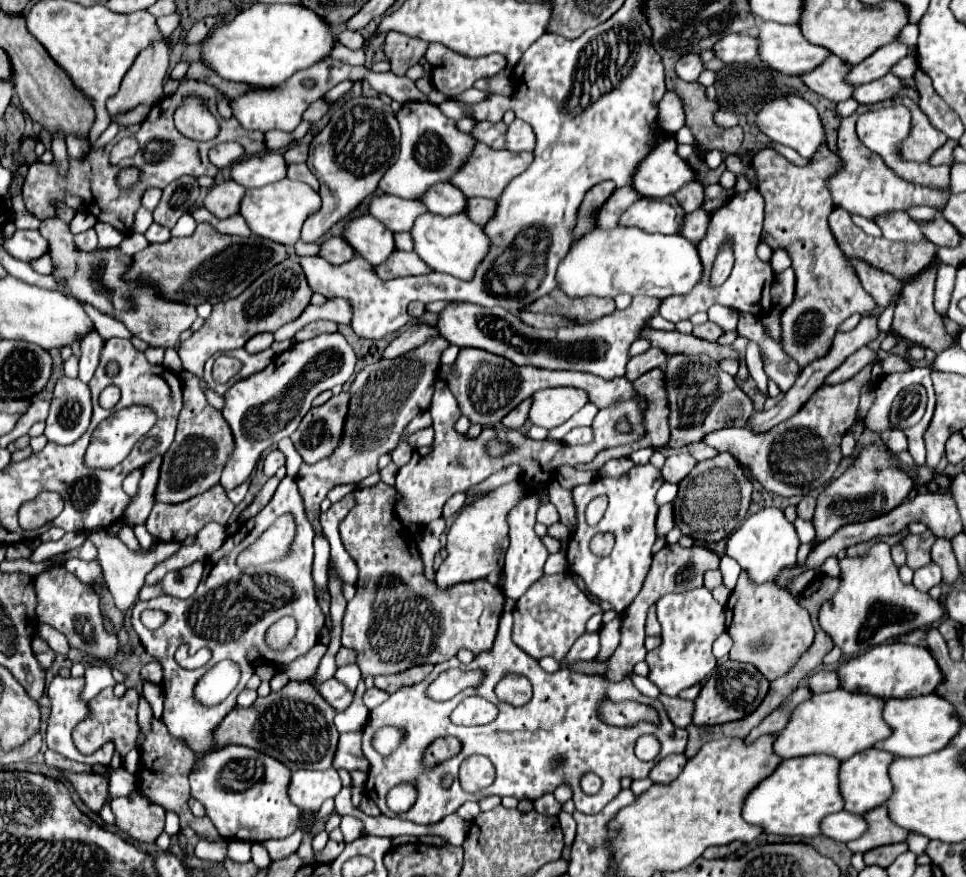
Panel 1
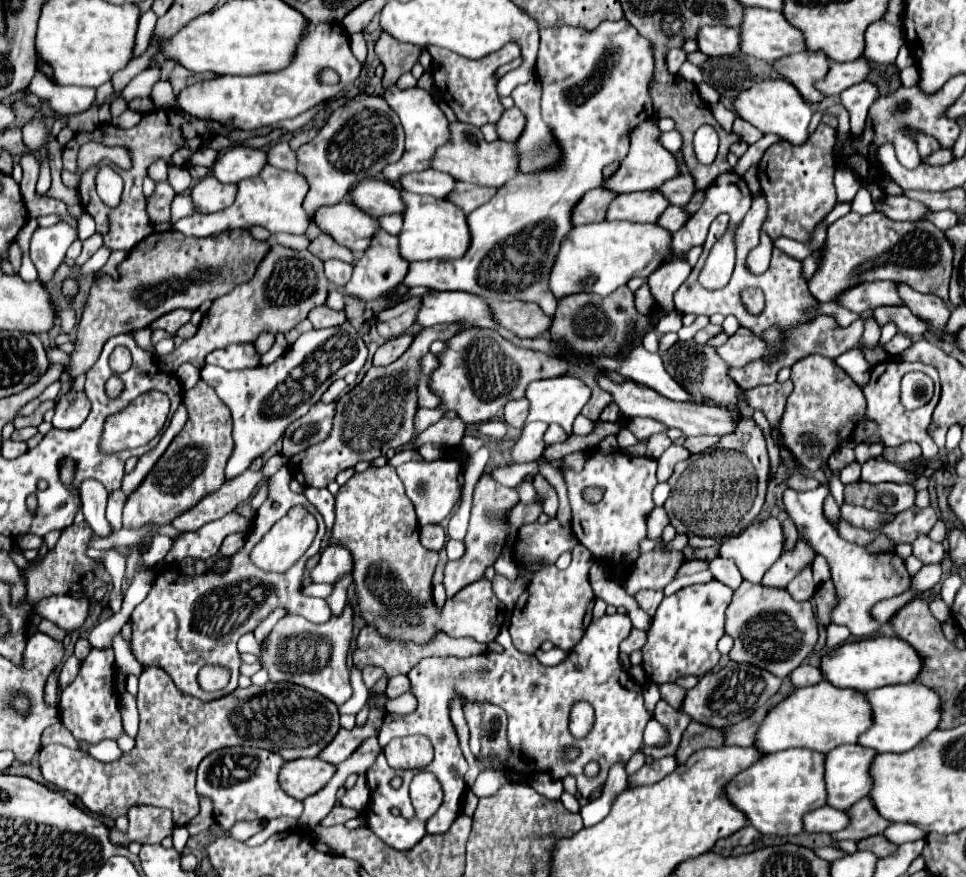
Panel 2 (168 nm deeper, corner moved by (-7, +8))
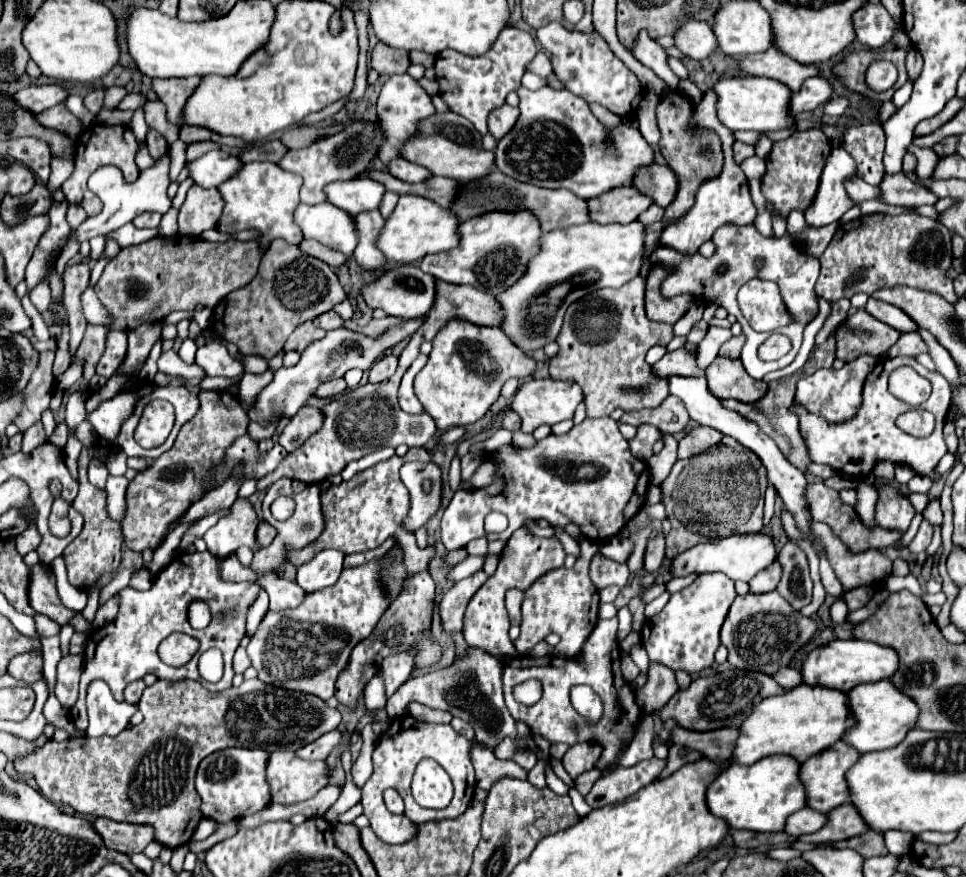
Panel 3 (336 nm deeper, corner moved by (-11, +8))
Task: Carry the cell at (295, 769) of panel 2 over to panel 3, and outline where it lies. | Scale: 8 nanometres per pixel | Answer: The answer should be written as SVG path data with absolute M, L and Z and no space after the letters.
M270 752L266 762L266 780L270 784L272 802L278 804L296 804L308 800L322 784L328 782L328 764L326 762L308 762L298 758L294 752Z

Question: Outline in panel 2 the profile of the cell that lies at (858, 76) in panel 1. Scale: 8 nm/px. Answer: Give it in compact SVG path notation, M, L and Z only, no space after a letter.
M862 56L854 62L834 62L830 72L826 74L826 80L822 80L822 84L818 84L818 88L822 88L822 92L828 92L828 96L840 94L844 88L850 88L850 86L866 80L870 70L872 70L870 60L866 56Z

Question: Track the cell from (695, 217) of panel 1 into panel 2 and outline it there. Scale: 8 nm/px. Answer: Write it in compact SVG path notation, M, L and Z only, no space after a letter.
M670 206L664 214L662 214L662 220L658 220L660 226L668 228L670 232L676 232L680 230L688 220L690 220L690 212L686 212L686 208L680 208L680 206Z

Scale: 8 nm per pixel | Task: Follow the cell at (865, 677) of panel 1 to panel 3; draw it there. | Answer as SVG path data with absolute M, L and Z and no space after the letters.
M852 638L852 640L832 640L826 646L812 650L804 658L800 674L802 682L808 686L826 686L840 692L848 692L850 688L864 682L886 680L890 672L894 672L894 668L898 668L898 654L892 648Z

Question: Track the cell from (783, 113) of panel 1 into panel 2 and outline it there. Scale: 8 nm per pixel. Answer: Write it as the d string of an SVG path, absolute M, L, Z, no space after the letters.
M780 78L780 80L764 80L762 84L754 84L750 90L742 92L736 100L734 100L734 110L736 114L754 124L756 128L760 128L766 134L776 134L784 140L788 140L790 144L802 146L808 140L808 126L812 120L812 110L808 106L808 102L802 98L802 94L794 88L794 84L790 84L788 80Z

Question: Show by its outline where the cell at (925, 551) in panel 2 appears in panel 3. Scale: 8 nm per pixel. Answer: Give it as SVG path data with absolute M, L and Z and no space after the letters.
M922 520L922 524L920 524L916 536L914 536L914 540L908 544L908 550L914 552L914 554L924 552L928 548L930 540L932 540L932 524L928 520Z

